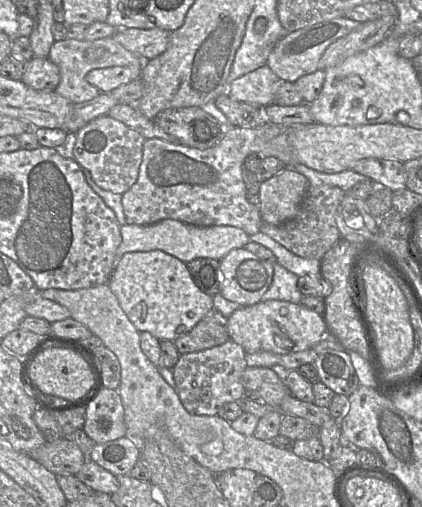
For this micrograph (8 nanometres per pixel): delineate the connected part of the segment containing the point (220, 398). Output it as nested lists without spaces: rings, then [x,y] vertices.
[[[231,339],[222,345],[206,350],[181,354],[172,369],[176,393],[184,408],[196,415],[216,415],[229,402],[240,402],[245,388],[242,375],[247,368],[246,352]]]

